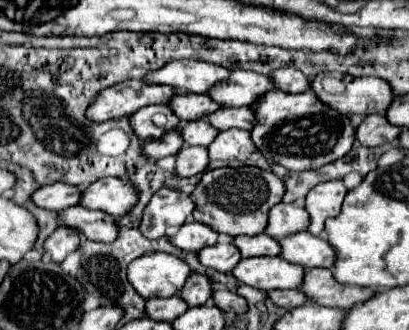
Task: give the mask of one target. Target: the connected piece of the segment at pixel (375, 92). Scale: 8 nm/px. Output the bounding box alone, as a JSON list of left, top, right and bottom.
[311,76,391,114]

